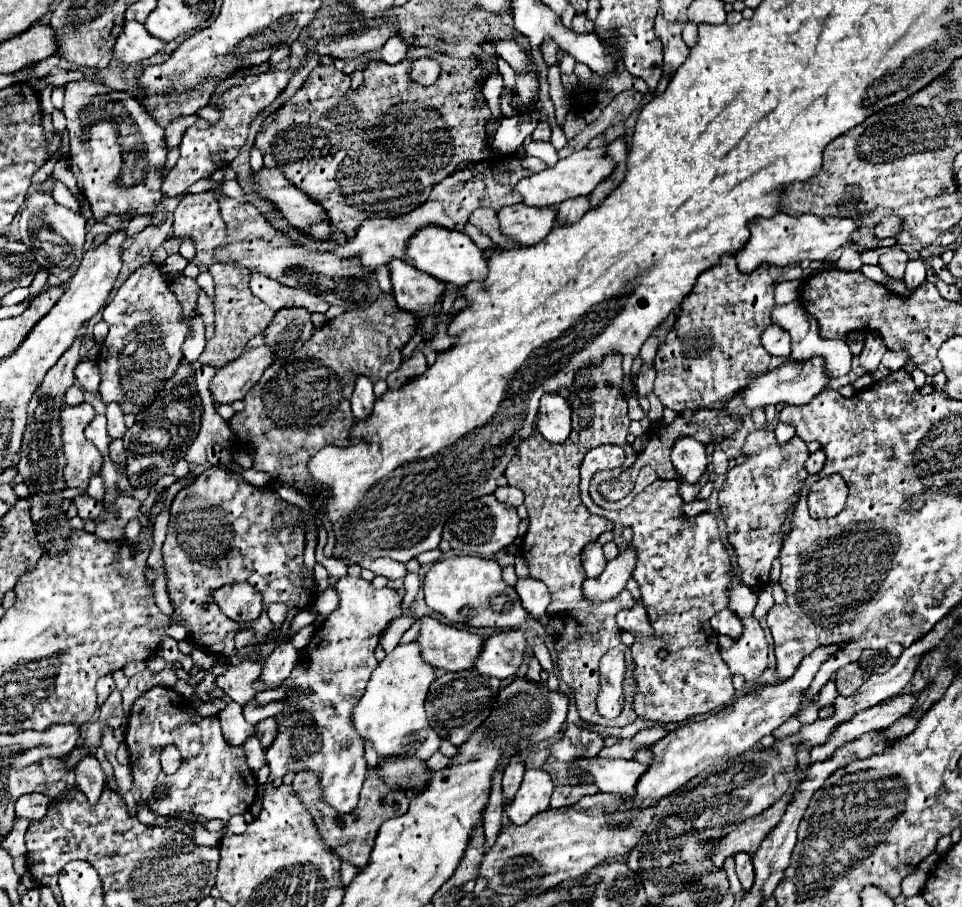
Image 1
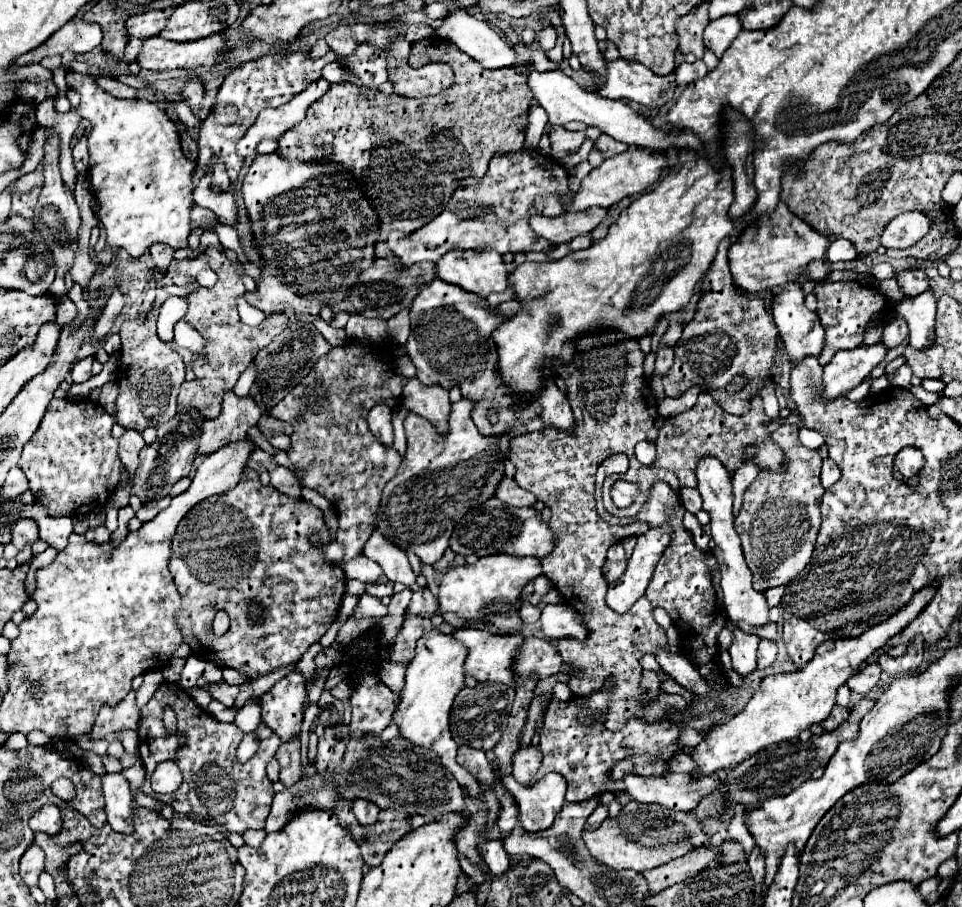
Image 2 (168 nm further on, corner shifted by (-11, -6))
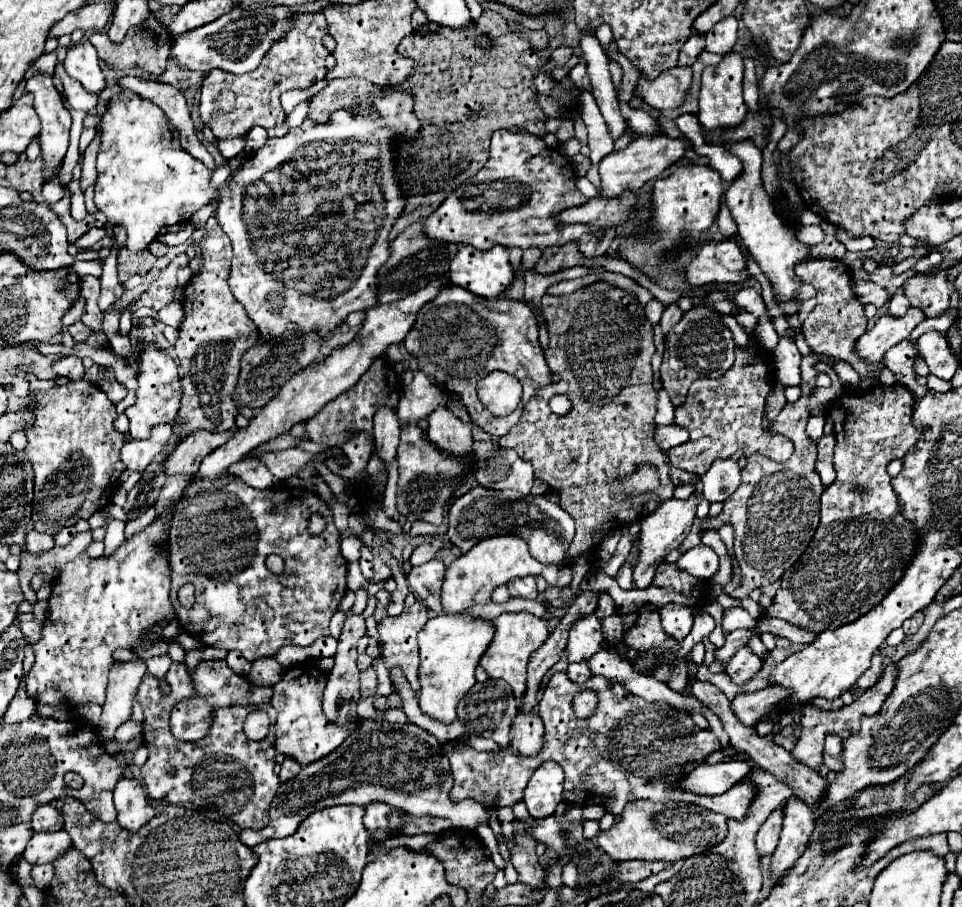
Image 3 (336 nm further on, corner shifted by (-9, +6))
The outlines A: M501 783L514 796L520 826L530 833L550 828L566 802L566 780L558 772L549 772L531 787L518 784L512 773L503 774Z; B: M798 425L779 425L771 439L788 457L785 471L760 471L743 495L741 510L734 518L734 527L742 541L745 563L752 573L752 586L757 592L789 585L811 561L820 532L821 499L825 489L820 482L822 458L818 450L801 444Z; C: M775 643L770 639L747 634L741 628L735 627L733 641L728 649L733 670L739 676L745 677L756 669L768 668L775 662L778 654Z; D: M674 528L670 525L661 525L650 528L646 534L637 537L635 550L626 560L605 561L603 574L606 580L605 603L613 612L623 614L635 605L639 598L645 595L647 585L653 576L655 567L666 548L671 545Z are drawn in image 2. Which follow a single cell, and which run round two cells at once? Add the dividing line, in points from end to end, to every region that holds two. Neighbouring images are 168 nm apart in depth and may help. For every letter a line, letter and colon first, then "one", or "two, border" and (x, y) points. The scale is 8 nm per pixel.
A: one
B: one
C: two, border (762, 639), (757, 644), (756, 649), (757, 668)
D: two, border (627, 558), (626, 568), (619, 580), (607, 586)

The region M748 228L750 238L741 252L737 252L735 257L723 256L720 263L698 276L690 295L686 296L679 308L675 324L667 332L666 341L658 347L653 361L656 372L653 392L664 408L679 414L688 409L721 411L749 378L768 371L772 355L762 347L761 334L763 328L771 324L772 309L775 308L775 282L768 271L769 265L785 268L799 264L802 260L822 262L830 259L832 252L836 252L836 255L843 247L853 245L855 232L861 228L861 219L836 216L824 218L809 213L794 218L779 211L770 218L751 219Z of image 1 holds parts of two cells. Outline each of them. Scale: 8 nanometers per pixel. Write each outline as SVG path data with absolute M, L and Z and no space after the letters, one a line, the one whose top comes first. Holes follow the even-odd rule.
M784 212L770 217L751 219L748 224L750 238L741 252L737 252L735 259L744 273L752 273L762 264L789 267L802 262L802 260L818 260L820 262L832 258L830 254L838 254L843 247L851 247L855 232L861 228L861 219L850 217L826 216L819 217L814 214L802 214L795 217Z
M723 256L720 259L720 263L712 268L708 268L702 272L701 276L698 276L696 283L692 288L689 296L686 296L686 299L681 304L681 308L677 318L675 319L675 324L667 332L666 341L663 344L659 345L657 354L653 361L653 368L655 368L656 378L653 385L653 392L658 397L658 400L662 402L664 408L670 408L676 413L684 412L685 410L698 410L698 409L710 409L711 411L721 411L724 408L724 404L728 401L731 401L735 397L736 391L740 387L743 387L748 381L749 378L757 376L759 373L764 373L768 371L768 365L770 364L772 358L771 354L766 352L766 349L762 347L761 343L761 334L763 328L766 328L767 324L771 324L771 315L772 309L775 308L774 300L774 287L775 282L768 271L769 265L762 264L755 268L752 273L744 273L738 269L738 265L735 257Z

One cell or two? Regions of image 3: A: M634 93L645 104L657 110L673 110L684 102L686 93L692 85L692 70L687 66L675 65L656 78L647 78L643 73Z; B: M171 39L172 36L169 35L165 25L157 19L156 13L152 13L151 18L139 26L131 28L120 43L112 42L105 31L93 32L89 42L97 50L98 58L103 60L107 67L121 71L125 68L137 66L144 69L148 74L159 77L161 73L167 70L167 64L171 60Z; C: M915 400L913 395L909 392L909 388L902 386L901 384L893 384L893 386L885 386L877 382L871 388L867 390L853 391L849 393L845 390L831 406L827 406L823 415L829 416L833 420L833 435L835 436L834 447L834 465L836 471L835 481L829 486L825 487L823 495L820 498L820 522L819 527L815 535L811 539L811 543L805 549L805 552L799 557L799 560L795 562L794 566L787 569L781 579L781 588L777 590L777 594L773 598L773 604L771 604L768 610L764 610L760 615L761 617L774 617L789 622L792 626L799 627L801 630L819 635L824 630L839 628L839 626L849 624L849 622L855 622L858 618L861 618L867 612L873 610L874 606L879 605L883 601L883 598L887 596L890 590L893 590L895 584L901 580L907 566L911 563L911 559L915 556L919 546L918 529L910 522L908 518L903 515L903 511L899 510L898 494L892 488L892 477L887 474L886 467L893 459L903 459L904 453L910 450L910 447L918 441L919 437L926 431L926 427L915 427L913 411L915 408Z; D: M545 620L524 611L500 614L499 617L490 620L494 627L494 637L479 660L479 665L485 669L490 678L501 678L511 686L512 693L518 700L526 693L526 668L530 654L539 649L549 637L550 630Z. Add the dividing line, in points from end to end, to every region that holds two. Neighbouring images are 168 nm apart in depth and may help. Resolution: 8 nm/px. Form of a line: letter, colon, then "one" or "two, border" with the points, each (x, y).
A: one
B: one
C: one
D: one

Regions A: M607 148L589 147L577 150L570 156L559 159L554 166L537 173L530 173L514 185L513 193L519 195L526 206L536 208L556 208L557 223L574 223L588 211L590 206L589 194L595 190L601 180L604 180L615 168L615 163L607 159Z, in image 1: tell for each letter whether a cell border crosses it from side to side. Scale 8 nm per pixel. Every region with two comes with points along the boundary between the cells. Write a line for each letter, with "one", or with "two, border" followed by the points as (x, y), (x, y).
A: two, border (588, 195), (578, 195), (564, 199), (556, 208)

